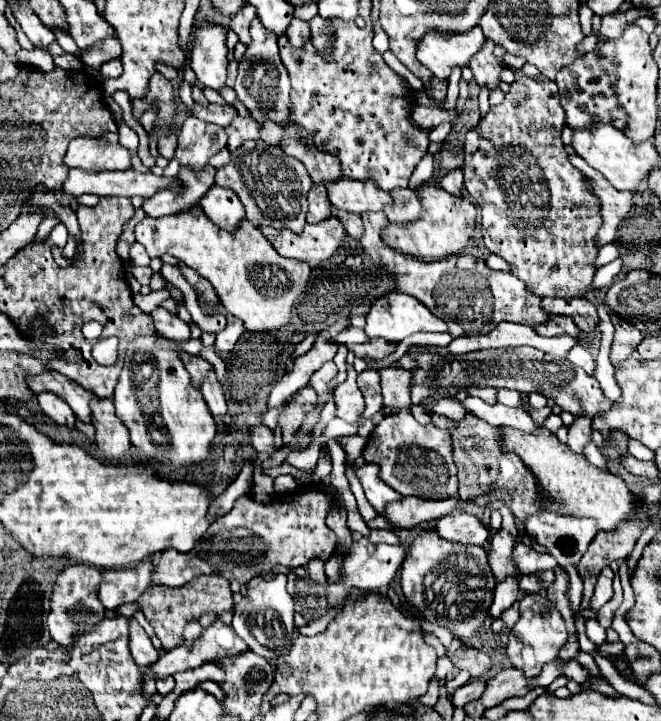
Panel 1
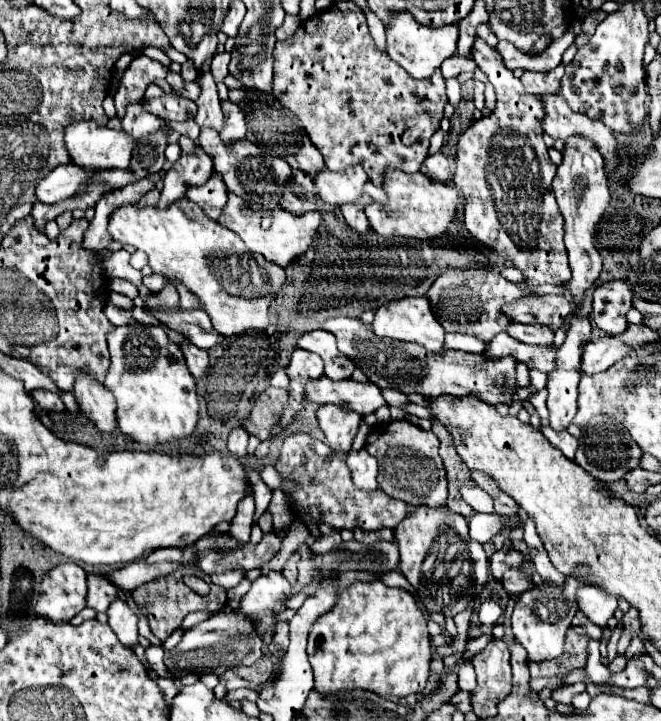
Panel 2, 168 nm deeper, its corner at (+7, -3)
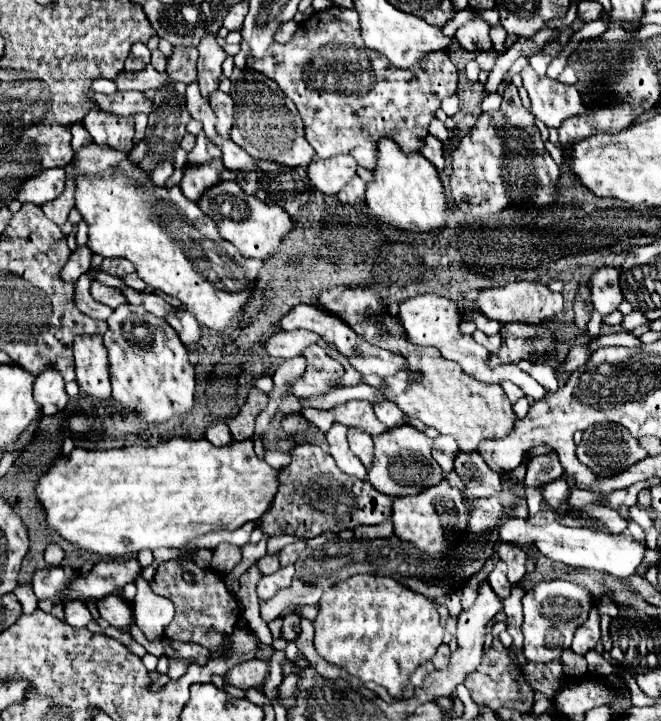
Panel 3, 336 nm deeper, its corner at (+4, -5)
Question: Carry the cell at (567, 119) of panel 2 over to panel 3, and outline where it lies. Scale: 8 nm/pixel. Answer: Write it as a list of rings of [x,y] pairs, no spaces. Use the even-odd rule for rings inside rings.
[[[526,66],[520,76],[532,100],[532,114],[546,126],[560,128],[566,118],[588,114],[588,108],[584,108],[582,96],[574,84],[566,86],[548,76],[538,76],[532,66]]]

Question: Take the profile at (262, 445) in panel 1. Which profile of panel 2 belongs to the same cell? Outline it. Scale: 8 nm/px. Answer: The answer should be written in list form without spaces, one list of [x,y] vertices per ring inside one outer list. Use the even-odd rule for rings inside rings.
[[[235,428],[229,432],[229,438],[227,438],[227,450],[239,458],[245,458],[247,454],[247,438],[249,434],[245,434],[243,428]]]

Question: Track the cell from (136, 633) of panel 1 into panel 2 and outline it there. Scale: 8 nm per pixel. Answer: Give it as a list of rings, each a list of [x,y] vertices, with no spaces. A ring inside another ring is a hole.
[[[115,600],[109,610],[107,610],[107,618],[109,618],[109,626],[113,628],[113,632],[117,634],[117,638],[125,644],[137,644],[139,632],[137,632],[137,622],[139,616],[129,608],[127,602],[123,600]]]

